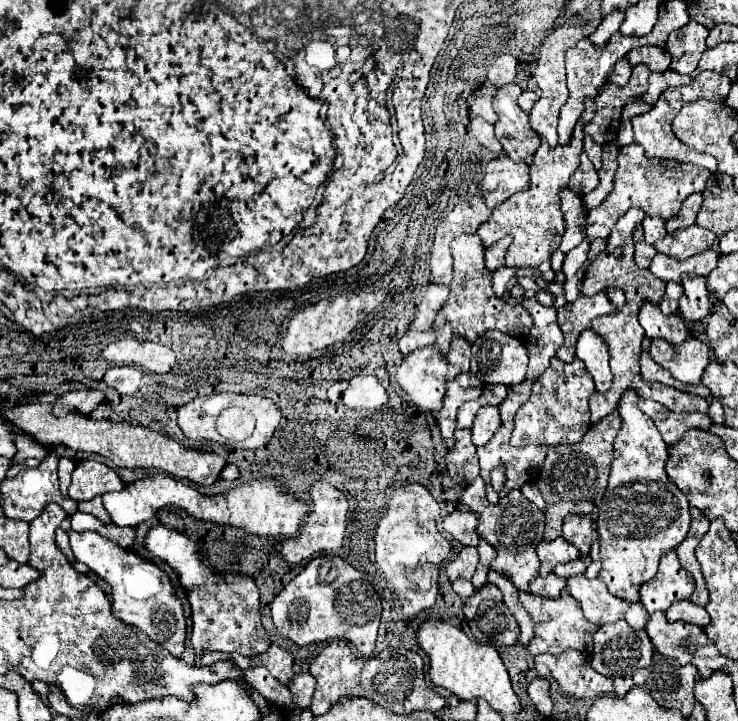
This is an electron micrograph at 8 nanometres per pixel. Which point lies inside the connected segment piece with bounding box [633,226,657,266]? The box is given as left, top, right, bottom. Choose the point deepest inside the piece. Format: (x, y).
(644, 252)

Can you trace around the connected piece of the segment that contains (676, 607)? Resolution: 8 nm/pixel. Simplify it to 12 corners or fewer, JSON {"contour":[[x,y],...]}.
{"contour":[[691,600],[675,602],[665,615],[669,622],[709,624],[705,608]]}

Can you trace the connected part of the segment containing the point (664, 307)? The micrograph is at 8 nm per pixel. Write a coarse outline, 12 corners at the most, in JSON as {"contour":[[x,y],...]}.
{"contour":[[667,284],[659,308],[665,316],[679,310],[681,284]]}

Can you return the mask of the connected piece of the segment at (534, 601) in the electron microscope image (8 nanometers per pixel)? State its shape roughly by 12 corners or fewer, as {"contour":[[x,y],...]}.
{"contour":[[567,590],[557,600],[519,592],[535,622],[531,656],[592,653],[597,626]]}

